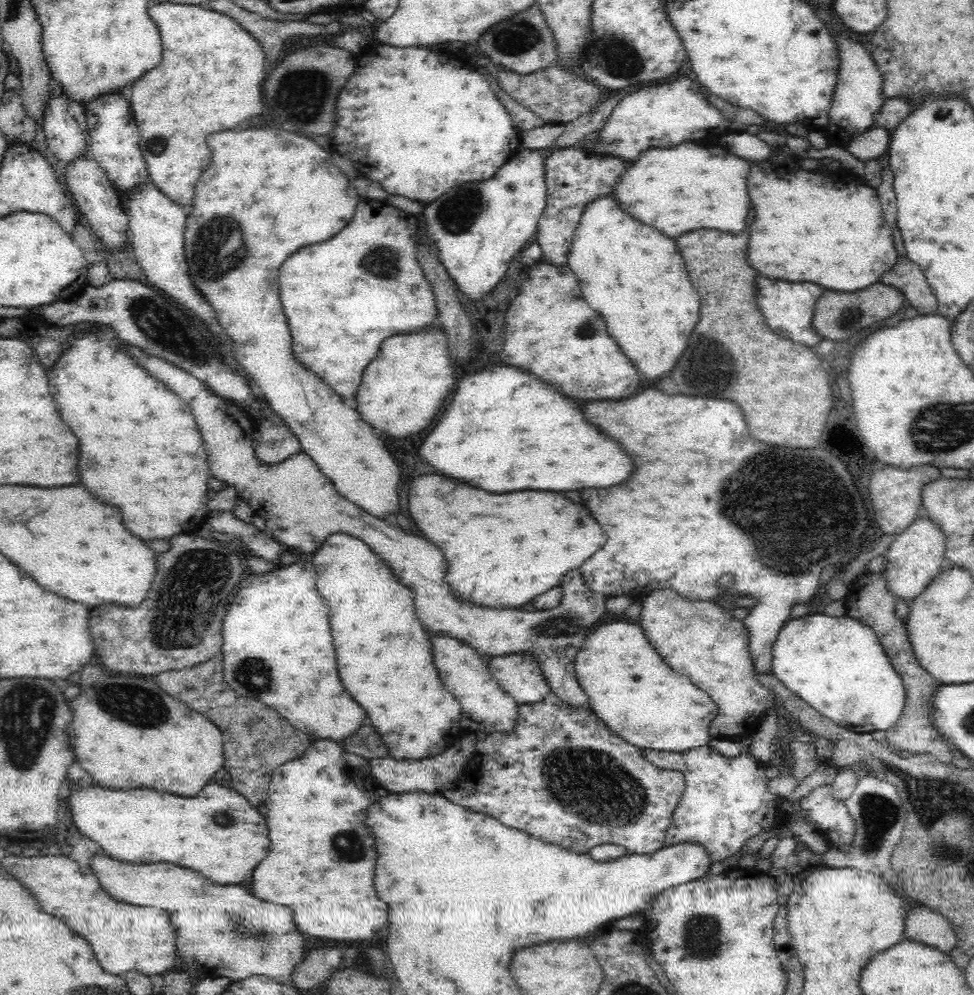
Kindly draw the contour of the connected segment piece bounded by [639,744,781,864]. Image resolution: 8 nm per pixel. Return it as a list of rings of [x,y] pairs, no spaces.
[[[710,744],[700,746],[685,752],[667,752],[653,749],[639,749],[641,756],[658,769],[675,770],[684,775],[685,788],[676,808],[672,810],[672,822],[664,832],[664,840],[661,843],[662,850],[682,844],[683,842],[698,843],[704,847],[710,864],[723,862],[737,853],[740,853],[747,840],[760,834],[767,833],[778,823],[780,818],[780,801],[776,795],[768,793],[769,778],[764,774],[765,765],[753,760],[749,753],[742,752],[737,757],[726,758]]]

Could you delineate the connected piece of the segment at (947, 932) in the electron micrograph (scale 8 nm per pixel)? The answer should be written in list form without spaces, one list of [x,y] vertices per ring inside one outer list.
[[[928,907],[916,908],[905,916],[903,938],[923,942],[948,954],[957,946],[957,934],[947,918]]]

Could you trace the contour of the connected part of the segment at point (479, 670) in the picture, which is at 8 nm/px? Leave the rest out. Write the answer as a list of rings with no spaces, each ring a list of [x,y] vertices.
[[[430,633],[429,635],[432,652],[436,658],[436,670],[440,670],[440,678],[444,682],[444,686],[448,690],[452,690],[452,694],[461,704],[460,716],[462,720],[460,720],[459,726],[462,726],[462,731],[485,731],[487,735],[512,734],[520,720],[520,704],[492,676],[487,667],[487,659],[456,638]]]

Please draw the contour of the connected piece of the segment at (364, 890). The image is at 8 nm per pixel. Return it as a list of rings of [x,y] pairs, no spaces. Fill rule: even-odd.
[[[314,740],[311,746],[306,750],[304,756],[292,759],[292,762],[285,762],[279,766],[273,773],[271,782],[269,783],[268,800],[266,800],[266,808],[268,808],[268,836],[270,836],[270,850],[268,856],[260,862],[260,866],[256,866],[254,876],[252,876],[252,892],[256,894],[256,898],[262,898],[266,902],[276,902],[282,906],[288,906],[294,912],[296,918],[296,926],[300,932],[306,932],[310,936],[320,936],[320,938],[330,938],[330,940],[366,940],[372,938],[382,926],[388,924],[388,904],[384,904],[382,900],[378,900],[374,896],[374,870],[376,870],[376,840],[372,830],[366,826],[366,818],[362,816],[362,812],[378,802],[380,798],[392,794],[384,787],[380,787],[376,783],[376,779],[371,775],[369,767],[370,760],[360,758],[356,754],[350,754],[346,750],[342,750],[342,744],[334,742],[334,740]]]

